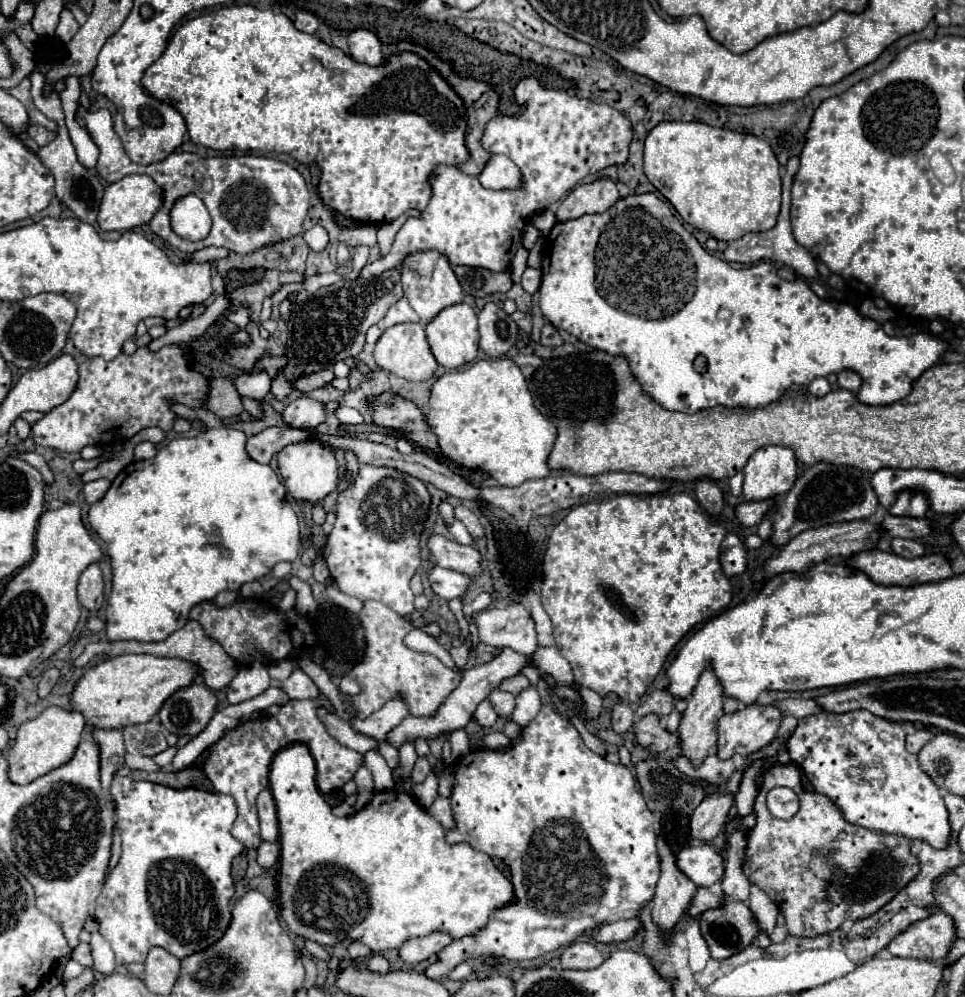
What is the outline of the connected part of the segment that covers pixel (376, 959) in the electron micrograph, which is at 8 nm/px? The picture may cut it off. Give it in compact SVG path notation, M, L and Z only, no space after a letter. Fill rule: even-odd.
M373 954L373 956L369 958L369 962L367 962L367 968L373 970L373 972L385 974L385 972L389 970L389 962L387 962L387 958L385 958L383 954Z

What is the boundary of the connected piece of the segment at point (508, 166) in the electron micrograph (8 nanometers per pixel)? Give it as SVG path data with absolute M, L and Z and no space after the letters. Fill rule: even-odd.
M495 154L479 174L479 182L483 188L491 188L491 190L517 188L521 184L521 172L507 156Z

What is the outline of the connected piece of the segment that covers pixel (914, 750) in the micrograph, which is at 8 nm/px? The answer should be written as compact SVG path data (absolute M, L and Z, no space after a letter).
M921 728L921 730L917 730L917 732L913 732L913 734L907 736L907 750L909 750L911 754L919 754L919 750L921 750L931 738L933 738L933 734L931 734L927 728Z

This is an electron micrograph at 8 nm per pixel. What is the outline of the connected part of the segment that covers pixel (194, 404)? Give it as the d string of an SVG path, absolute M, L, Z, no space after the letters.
M167 344L161 350L153 352L149 346L141 346L135 350L135 354L121 352L113 360L103 358L89 358L83 364L79 364L79 382L73 394L67 402L47 412L37 424L31 426L31 436L39 446L57 448L63 452L81 452L85 446L97 446L99 444L113 444L133 438L139 430L157 426L165 432L173 430L173 422L177 420L177 414L171 410L171 404L179 402L189 408L203 408L209 396L209 378L205 378L201 372L189 366L189 360L185 358L185 350L179 344Z

